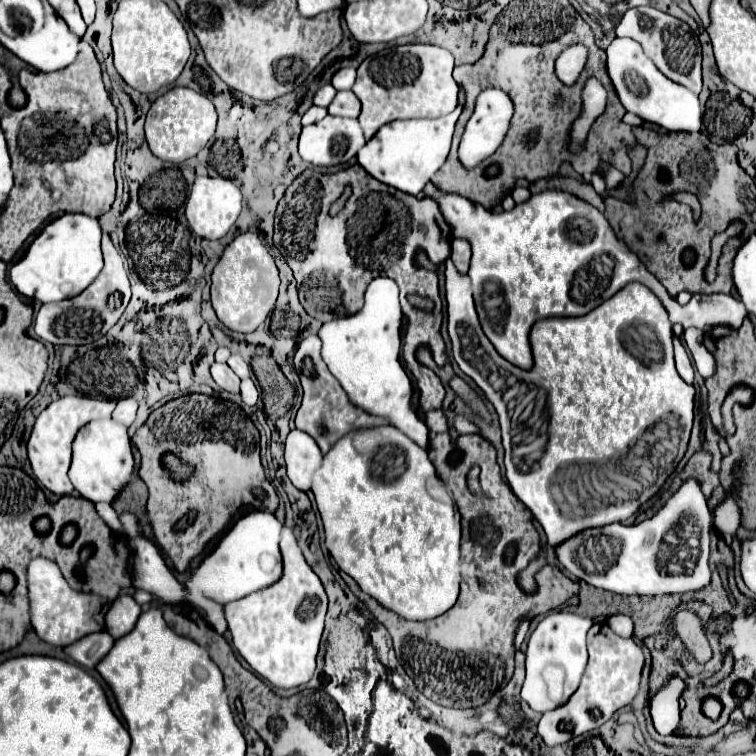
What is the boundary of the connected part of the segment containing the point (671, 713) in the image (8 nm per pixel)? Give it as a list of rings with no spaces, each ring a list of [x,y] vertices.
[[[672,677],[670,683],[652,695],[650,699],[650,715],[654,721],[654,727],[660,735],[672,735],[676,733],[676,727],[680,723],[680,709],[678,699],[682,695],[684,683],[678,677]]]

